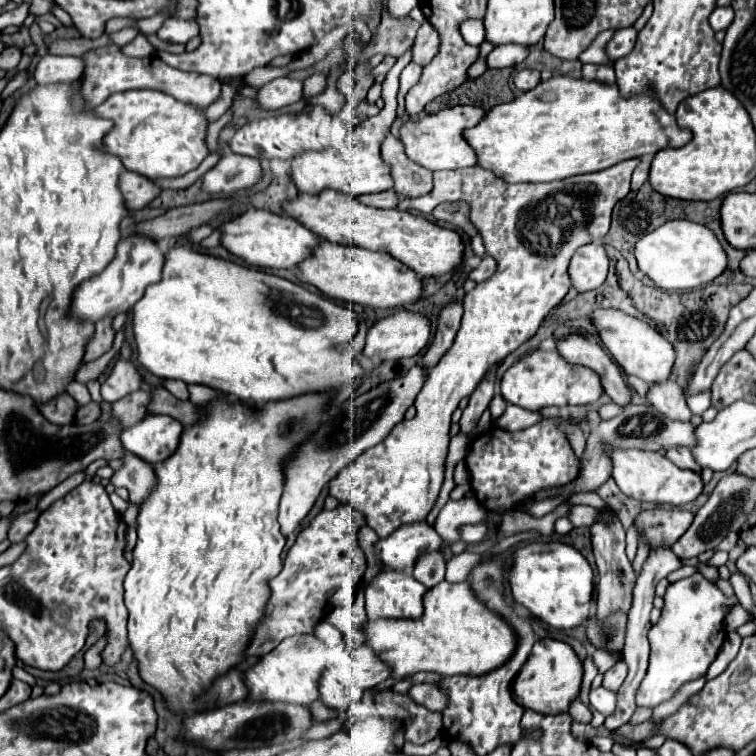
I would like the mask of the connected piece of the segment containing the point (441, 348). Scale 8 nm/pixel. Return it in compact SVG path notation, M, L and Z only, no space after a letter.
M451 302L451 304L443 306L443 310L439 312L435 338L433 338L431 346L427 348L427 354L423 356L423 366L427 370L433 368L441 360L441 356L451 348L455 334L459 330L461 316L463 316L463 304L461 302Z

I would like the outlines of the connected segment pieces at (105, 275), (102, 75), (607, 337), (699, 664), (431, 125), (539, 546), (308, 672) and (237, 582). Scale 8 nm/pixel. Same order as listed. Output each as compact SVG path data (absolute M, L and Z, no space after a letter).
M125 234L119 240L117 254L109 262L109 266L101 274L85 280L75 290L73 304L71 304L71 318L97 322L105 316L115 316L119 312L133 308L139 302L139 298L143 296L145 288L149 284L155 284L161 280L163 264L165 264L165 254L157 246L157 242L149 242L149 238L137 238L137 234L133 234L133 238L129 238L129 234Z
M111 44L105 48L89 50L83 54L85 60L85 72L83 72L83 94L89 98L89 106L99 106L115 92L127 92L127 90L161 90L189 106L197 106L201 110L207 110L215 100L221 96L221 82L213 76L205 76L199 72L183 72L177 68L171 68L165 64L159 56L145 56L145 58L129 58L121 54L121 48Z
M599 308L591 312L591 324L595 326L603 346L609 350L613 360L625 370L625 374L635 374L643 378L645 382L663 382L669 378L673 362L675 362L675 350L673 346L645 320L633 318L621 310L613 308Z
M693 574L671 584L663 596L665 604L661 618L649 630L649 670L637 688L637 706L655 708L675 696L675 692L691 680L707 674L707 668L717 658L725 640L717 640L723 630L727 612L737 604L735 596L725 596L711 580Z
M455 106L445 108L437 114L421 114L417 120L407 120L401 128L401 142L405 144L407 156L429 170L455 170L455 168L467 168L477 164L477 156L473 154L473 148L469 142L465 142L463 130L477 126L481 118L485 116L485 110L479 106Z
M531 542L527 546L517 548L513 554L513 568L509 574L509 586L511 594L517 604L525 606L533 616L543 620L545 624L553 628L575 628L581 626L595 604L595 582L593 582L593 570L589 562L573 548L561 542Z
M301 634L285 638L273 652L263 656L255 666L245 670L245 682L249 686L251 700L281 700L291 704L309 706L319 698L317 682L327 664L327 646L315 638L315 634Z
M305 394L289 400L269 402L261 408L255 406L243 406L241 402L229 402L229 400L217 400L207 404L205 418L191 428L185 428L177 452L167 458L155 472L157 472L157 486L151 492L151 496L139 506L139 528L137 528L137 546L133 550L133 564L131 570L125 576L125 604L129 608L129 648L133 650L133 658L137 660L139 676L143 682L159 690L165 698L165 706L171 714L197 714L205 712L213 706L205 706L201 702L203 692L207 692L215 678L227 674L233 666L243 662L245 650L249 646L249 638L253 638L253 630L257 628L257 622L265 616L265 606L269 602L269 580L275 578L281 572L281 550L285 546L285 538L279 530L277 522L277 506L283 492L283 462L289 454L295 452L295 448L309 438L321 424L321 418L327 408L329 394Z

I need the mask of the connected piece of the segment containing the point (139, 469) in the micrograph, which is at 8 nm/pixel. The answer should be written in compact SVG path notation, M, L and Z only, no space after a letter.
M127 454L123 458L123 468L119 472L113 474L113 484L115 486L123 486L129 490L129 502L137 504L141 500L145 500L145 494L149 494L149 490L153 488L155 482L155 474L153 474L153 466L147 464L145 460Z

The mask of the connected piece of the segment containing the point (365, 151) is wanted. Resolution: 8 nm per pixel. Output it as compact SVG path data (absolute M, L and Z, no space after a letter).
M411 48L387 72L387 78L383 82L383 92L381 92L381 98L385 100L385 108L377 116L361 122L357 132L351 134L349 142L343 148L325 148L321 152L305 152L293 158L291 178L299 192L317 194L323 188L333 188L333 190L341 190L351 196L361 196L361 194L375 194L375 192L385 192L393 188L393 176L389 174L389 166L385 166L381 158L381 142L385 140L385 134L389 134L391 124L395 120L399 74L409 62L411 62Z

